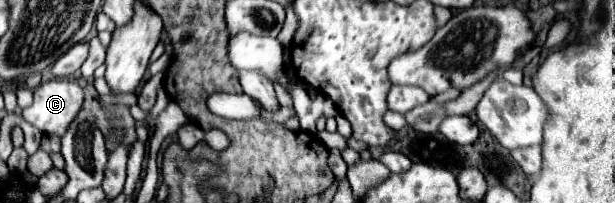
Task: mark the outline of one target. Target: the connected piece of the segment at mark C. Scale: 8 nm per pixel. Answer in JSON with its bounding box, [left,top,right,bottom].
[22,81,84,137]

